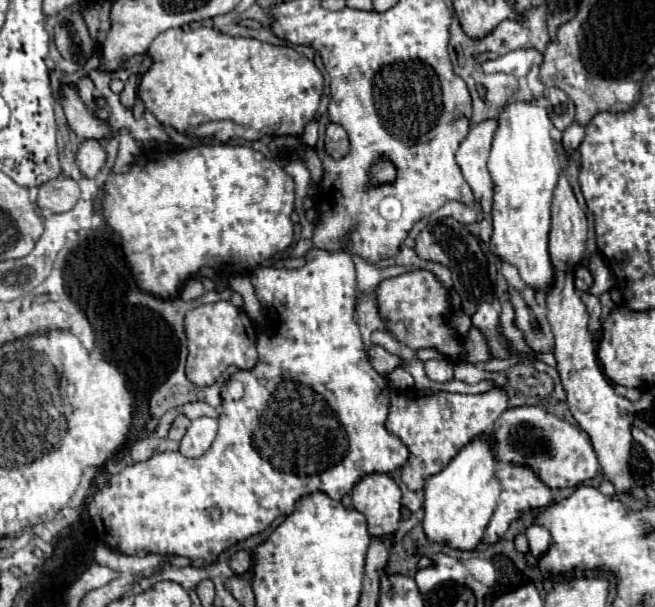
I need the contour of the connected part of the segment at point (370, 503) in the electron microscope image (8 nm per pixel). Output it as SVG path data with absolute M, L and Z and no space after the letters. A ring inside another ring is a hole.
M385 473L367 475L353 487L349 509L365 515L371 537L387 539L399 527L401 491Z

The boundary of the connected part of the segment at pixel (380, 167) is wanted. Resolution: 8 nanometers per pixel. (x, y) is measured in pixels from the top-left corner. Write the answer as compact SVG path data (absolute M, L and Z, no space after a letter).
M377 161L373 165L373 181L375 183L391 183L395 179L395 167L389 161Z

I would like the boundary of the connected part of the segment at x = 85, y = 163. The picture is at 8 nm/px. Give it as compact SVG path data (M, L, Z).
M81 141L77 149L77 163L83 177L93 179L105 165L105 159L107 159L107 151L103 147L103 141Z

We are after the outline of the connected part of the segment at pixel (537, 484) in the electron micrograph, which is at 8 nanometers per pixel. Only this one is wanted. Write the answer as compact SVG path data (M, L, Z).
M499 465L495 475L499 477L501 481L501 497L497 501L497 507L495 507L495 513L487 525L487 531L485 531L485 537L483 537L483 543L495 543L499 541L505 531L509 529L511 521L515 521L521 513L529 511L529 509L539 509L539 507L547 507L553 503L553 491L543 485L541 481L537 481L535 473L529 469L529 467L519 467L519 465Z

